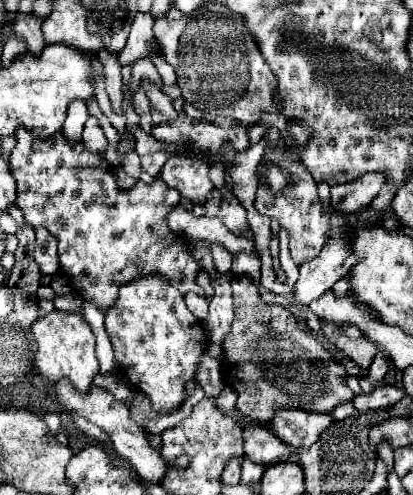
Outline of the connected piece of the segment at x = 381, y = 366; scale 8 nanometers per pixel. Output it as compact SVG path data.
M379 351L379 353L375 355L375 359L373 359L373 365L369 367L367 377L363 377L363 379L361 379L363 389L367 387L367 391L371 393L371 385L375 387L375 383L377 383L377 381L381 381L381 379L387 375L387 371L389 371L389 357L385 357L385 355Z

